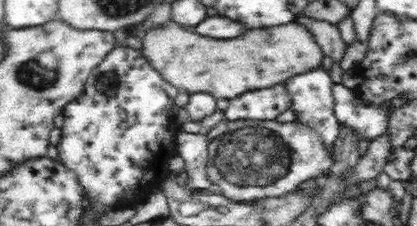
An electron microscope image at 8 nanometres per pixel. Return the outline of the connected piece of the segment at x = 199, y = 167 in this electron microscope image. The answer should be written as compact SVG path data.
M178 130L175 146L185 161L186 186L193 191L208 189L213 183L208 178L209 141L206 134Z

